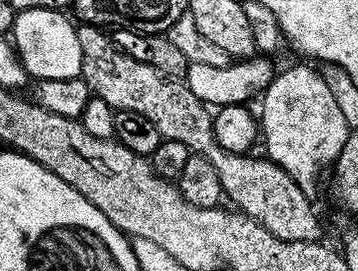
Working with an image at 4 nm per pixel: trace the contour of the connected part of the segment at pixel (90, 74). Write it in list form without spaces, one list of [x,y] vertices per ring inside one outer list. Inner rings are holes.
[[[80,23],[78,25],[79,41],[81,42],[81,54],[83,55],[82,78],[83,81],[91,85],[91,91],[98,99],[107,103],[112,110],[133,110],[136,114],[141,114],[144,118],[152,120],[157,130],[161,130],[163,139],[172,140],[173,142],[185,142],[185,146],[196,156],[203,156],[209,162],[213,162],[213,170],[221,178],[224,197],[228,201],[232,200],[234,207],[242,212],[250,220],[256,220],[273,238],[281,238],[285,242],[309,242],[310,240],[318,241],[323,232],[319,225],[319,216],[315,213],[315,208],[311,205],[312,197],[297,186],[281,166],[277,166],[264,158],[262,155],[244,154],[242,156],[232,156],[221,142],[213,134],[213,122],[211,121],[213,112],[208,105],[203,103],[193,90],[179,78],[163,76],[153,66],[145,62],[139,62],[136,58],[130,57],[114,43],[112,37],[106,31],[100,30],[96,25]]]

